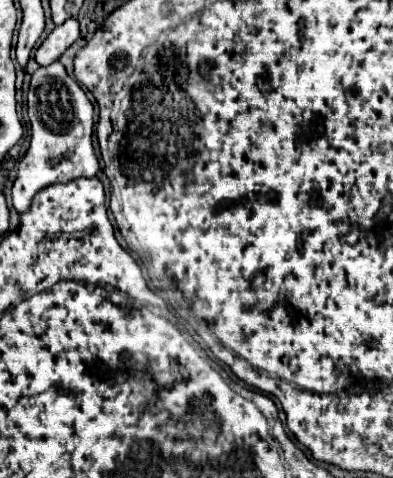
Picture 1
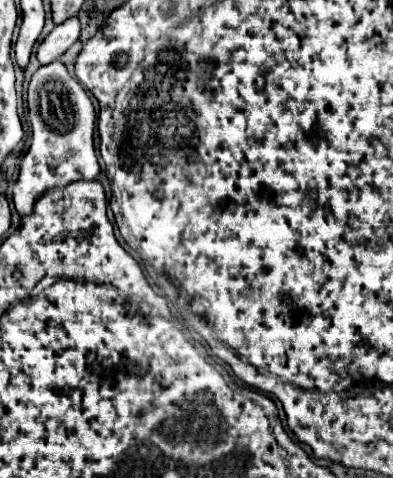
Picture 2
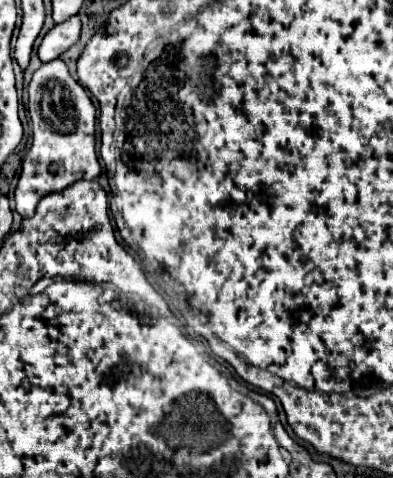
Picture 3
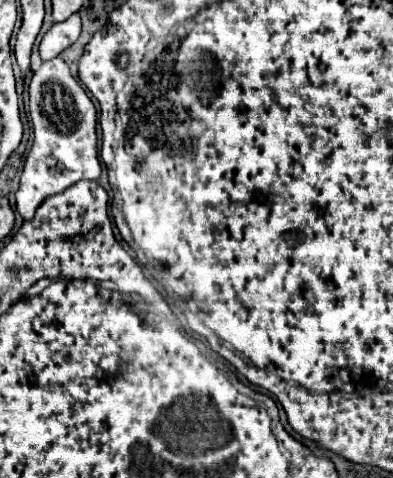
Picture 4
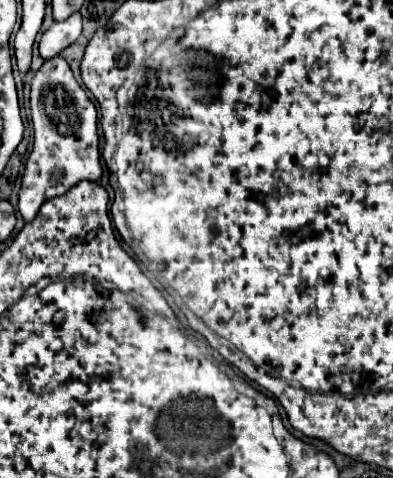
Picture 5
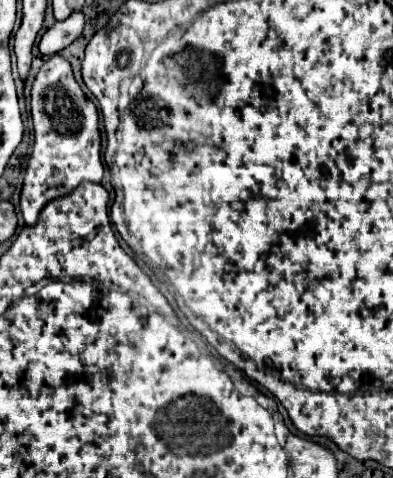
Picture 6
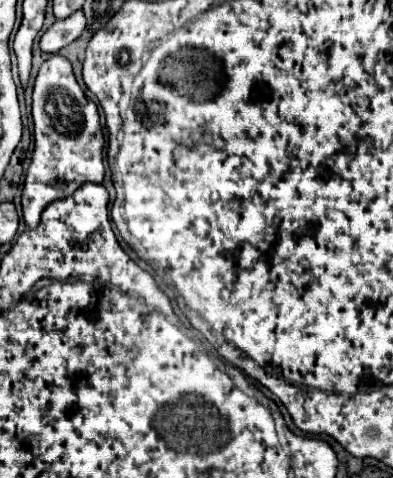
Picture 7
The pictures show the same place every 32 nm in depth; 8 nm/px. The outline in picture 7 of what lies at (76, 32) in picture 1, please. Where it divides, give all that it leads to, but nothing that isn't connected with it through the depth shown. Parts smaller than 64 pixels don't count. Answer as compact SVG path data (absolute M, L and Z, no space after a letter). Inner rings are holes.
M82 10L74 12L72 16L64 18L64 20L56 20L44 34L40 40L40 48L42 52L58 52L64 46L72 44L76 38L80 38L80 34L86 28L86 16Z

